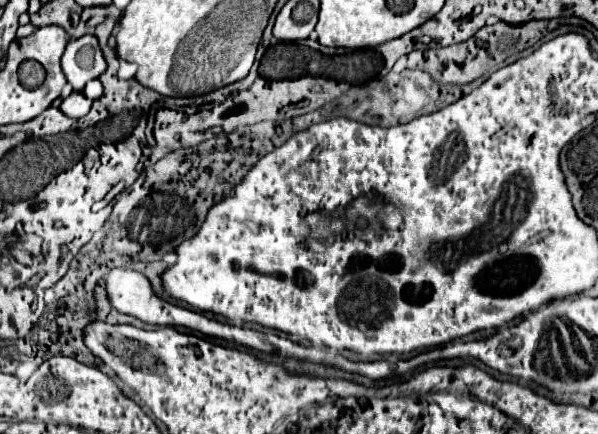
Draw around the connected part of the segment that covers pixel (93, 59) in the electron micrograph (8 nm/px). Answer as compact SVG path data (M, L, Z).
M93 35L69 41L61 57L61 69L73 91L83 91L85 83L97 79L107 67L101 47Z

